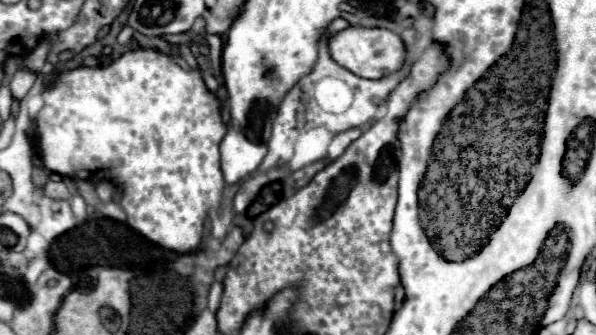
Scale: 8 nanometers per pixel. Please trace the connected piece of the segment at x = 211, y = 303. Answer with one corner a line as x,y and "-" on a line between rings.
214,282
214,284
212,284
212,288
210,288
210,296
208,296
208,308
210,308
212,312
216,312
216,310
220,308
222,292
224,292
222,282

